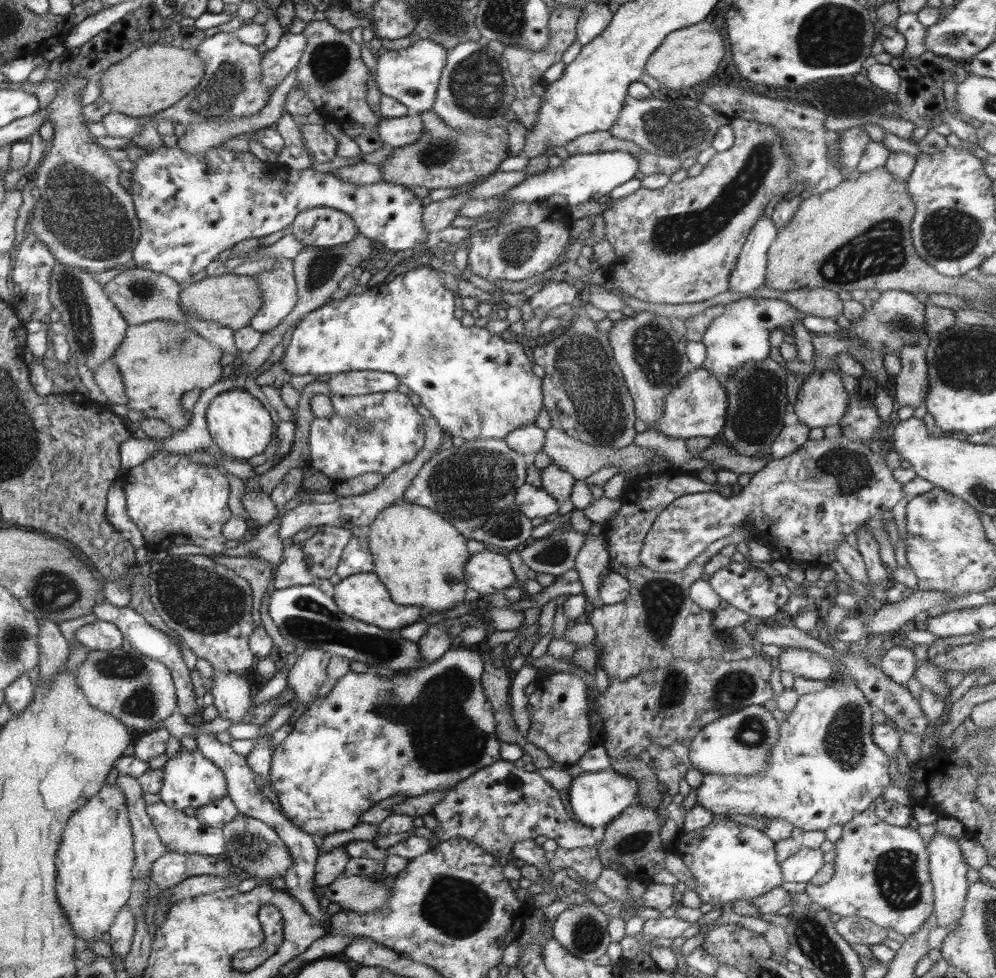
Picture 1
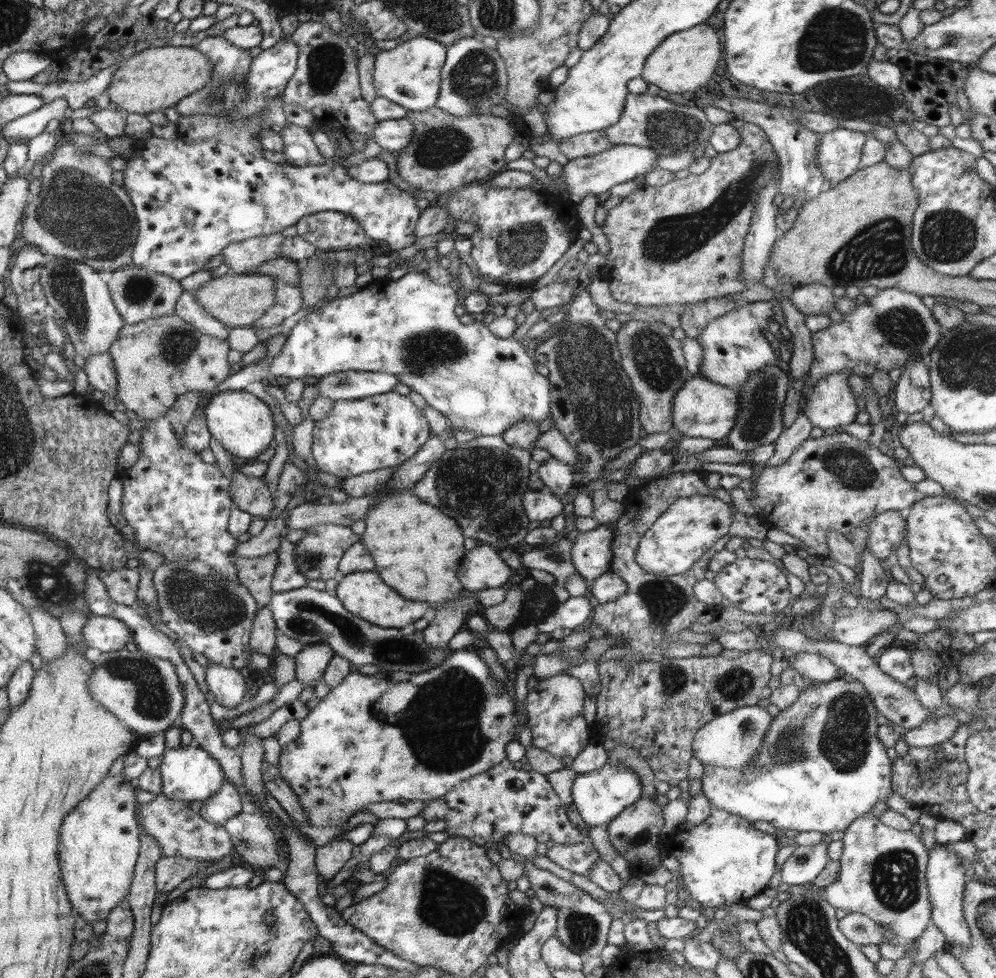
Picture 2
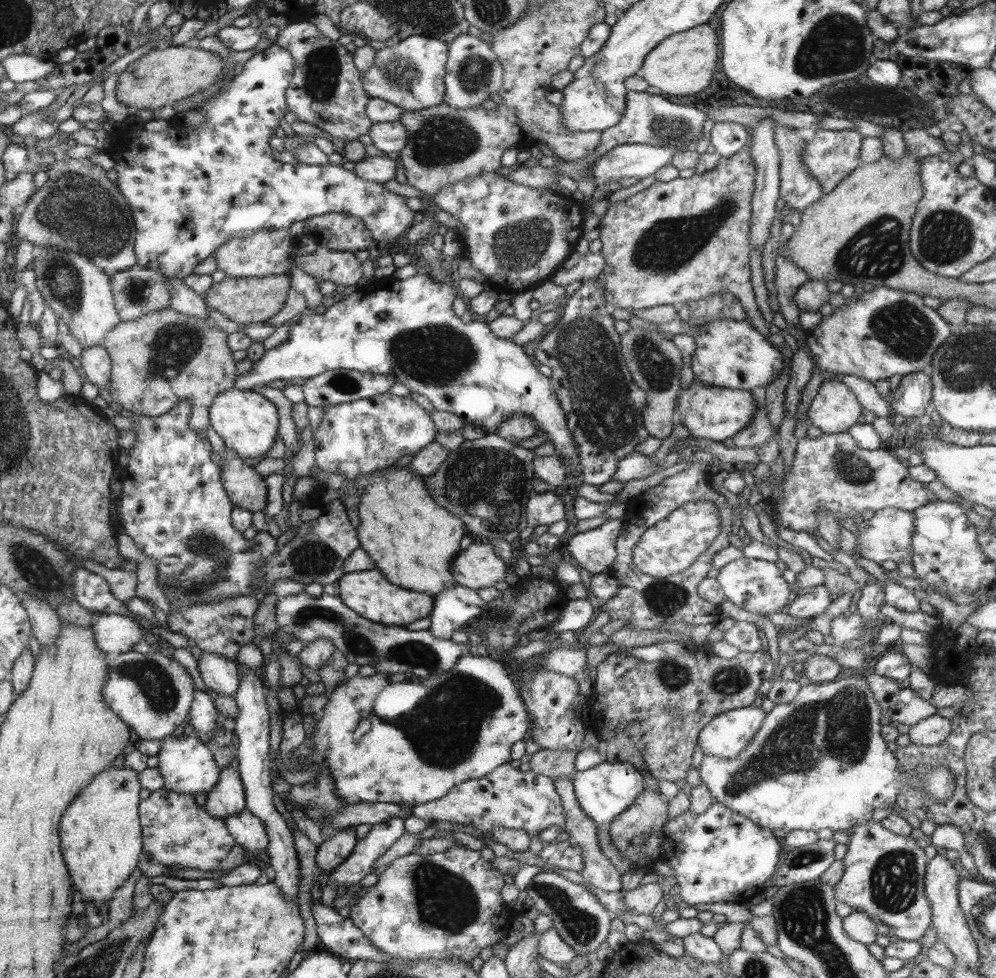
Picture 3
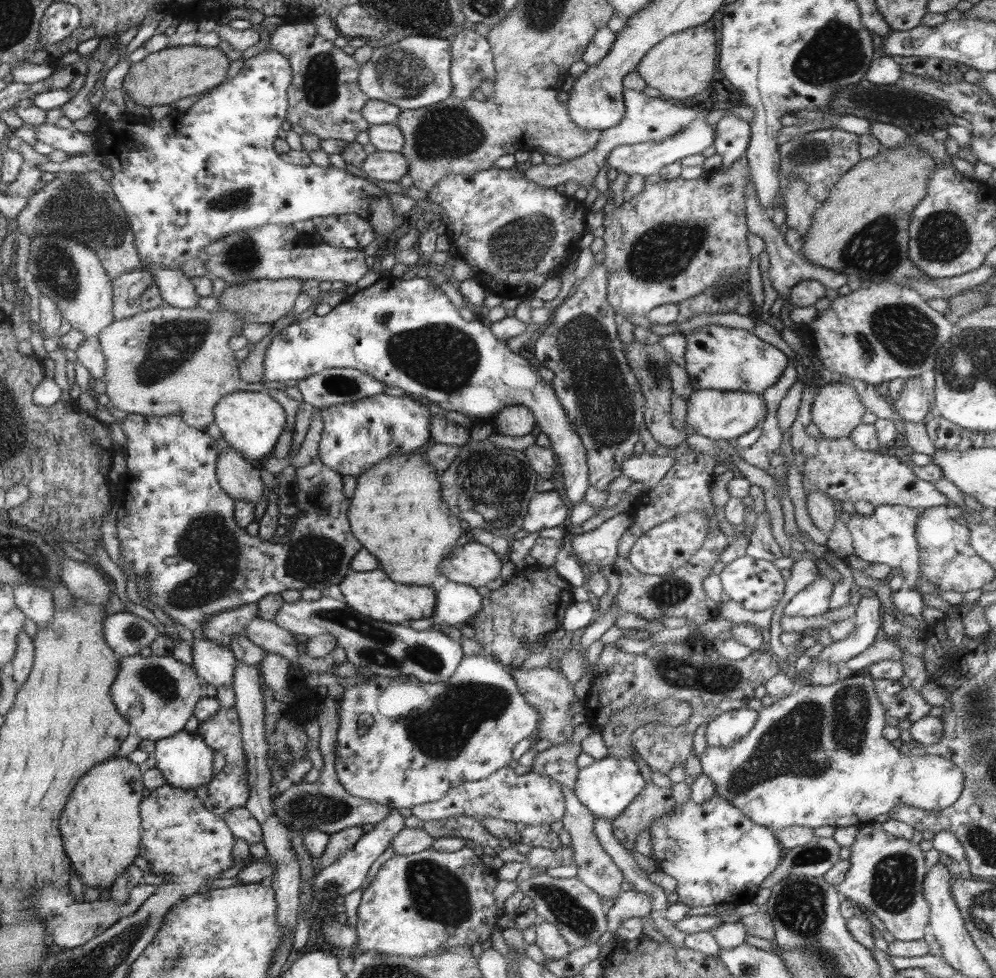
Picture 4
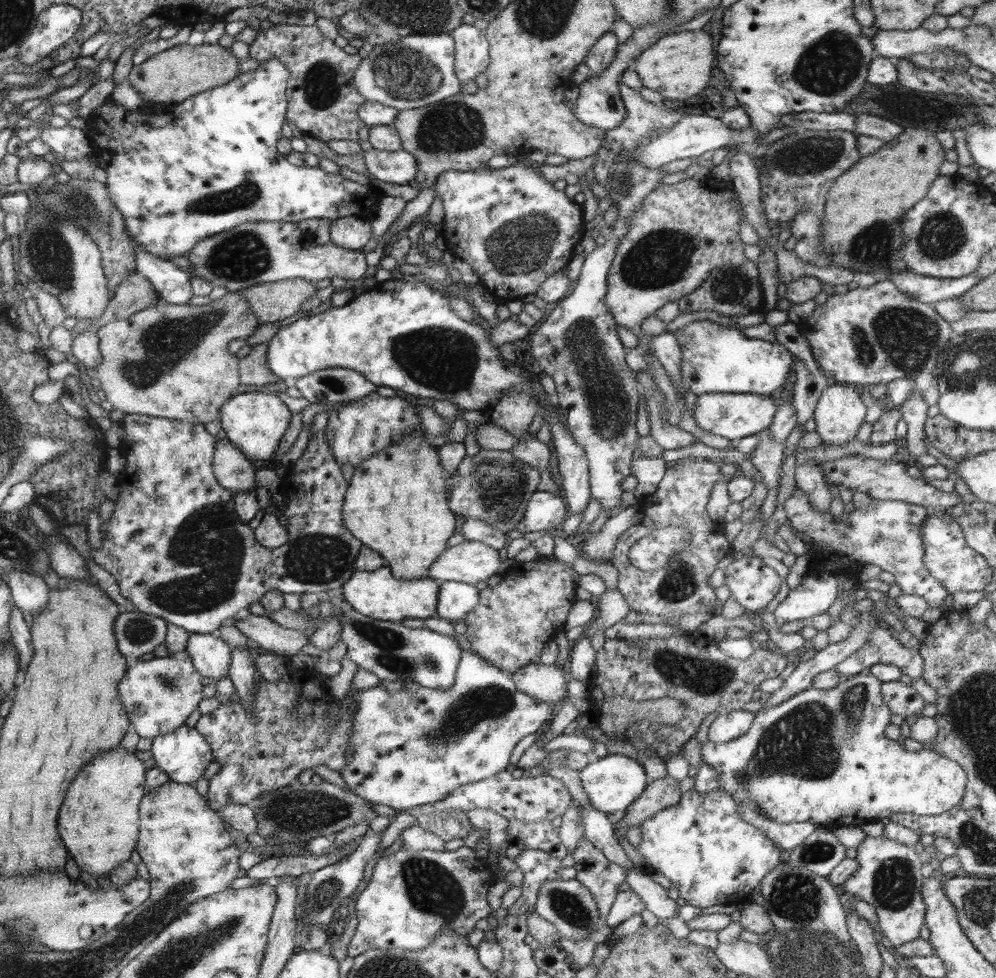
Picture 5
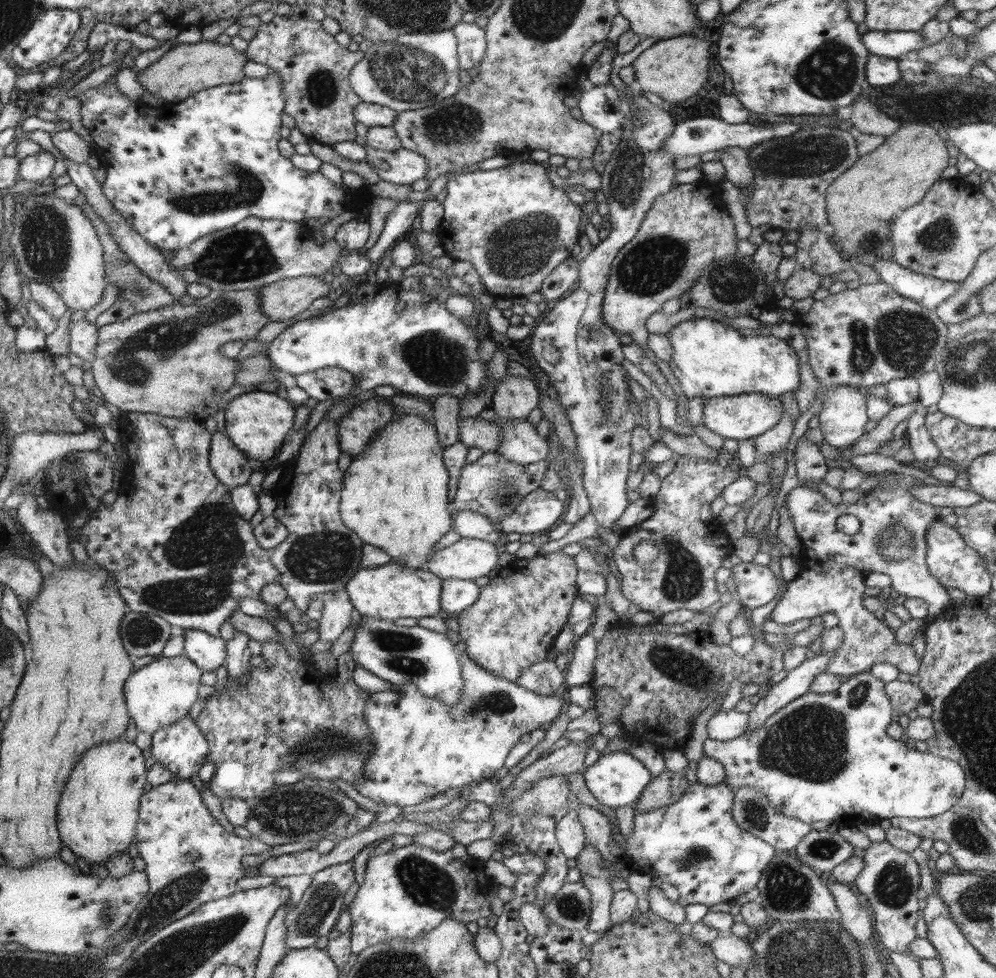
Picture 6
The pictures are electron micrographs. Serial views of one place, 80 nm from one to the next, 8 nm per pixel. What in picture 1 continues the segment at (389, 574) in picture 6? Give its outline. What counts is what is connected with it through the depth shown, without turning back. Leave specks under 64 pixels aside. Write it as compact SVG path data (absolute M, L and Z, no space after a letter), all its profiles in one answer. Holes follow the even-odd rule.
M374 573L353 574L338 581L332 589L331 595L334 602L342 611L352 618L361 619L374 626L381 627L382 630L403 629L414 622L422 620L426 610L421 606L402 605L393 601L388 587Z

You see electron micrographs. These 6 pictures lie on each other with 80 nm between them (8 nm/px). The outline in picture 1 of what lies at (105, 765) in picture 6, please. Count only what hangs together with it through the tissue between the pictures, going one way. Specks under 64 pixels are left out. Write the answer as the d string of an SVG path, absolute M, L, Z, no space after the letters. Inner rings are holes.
M117 783L103 786L96 797L92 797L70 816L62 833L60 847L57 849L56 899L58 904L65 908L74 931L78 932L81 948L88 947L83 940L102 939L102 933L106 933L110 926L113 926L117 915L128 905L132 896L133 867L136 865L137 852L126 802L124 790L117 786Z

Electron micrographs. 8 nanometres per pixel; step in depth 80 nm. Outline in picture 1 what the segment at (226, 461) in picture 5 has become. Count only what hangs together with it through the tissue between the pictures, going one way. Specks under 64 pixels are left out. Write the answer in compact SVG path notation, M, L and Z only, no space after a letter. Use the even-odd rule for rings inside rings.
M246 486L242 504L250 516L250 521L256 522L260 527L270 525L281 512L271 500L271 493L264 492L259 487L247 488Z

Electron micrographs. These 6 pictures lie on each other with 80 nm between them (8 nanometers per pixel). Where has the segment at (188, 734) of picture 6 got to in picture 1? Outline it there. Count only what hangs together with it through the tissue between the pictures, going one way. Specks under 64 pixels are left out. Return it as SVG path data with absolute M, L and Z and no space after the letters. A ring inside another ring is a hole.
M185 748L176 757L169 758L162 768L163 783L159 792L161 801L178 810L198 808L227 796L228 780L225 773L212 759L208 759L198 751L188 751Z

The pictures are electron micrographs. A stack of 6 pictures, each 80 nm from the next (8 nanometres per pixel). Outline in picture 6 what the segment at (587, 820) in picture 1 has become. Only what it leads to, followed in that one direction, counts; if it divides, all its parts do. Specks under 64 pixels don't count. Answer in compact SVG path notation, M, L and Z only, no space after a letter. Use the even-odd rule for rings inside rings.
M626 751L605 752L591 766L582 771L586 786L599 800L600 804L608 808L622 808L622 806L634 806L640 798L642 791L653 779L650 771L642 762Z

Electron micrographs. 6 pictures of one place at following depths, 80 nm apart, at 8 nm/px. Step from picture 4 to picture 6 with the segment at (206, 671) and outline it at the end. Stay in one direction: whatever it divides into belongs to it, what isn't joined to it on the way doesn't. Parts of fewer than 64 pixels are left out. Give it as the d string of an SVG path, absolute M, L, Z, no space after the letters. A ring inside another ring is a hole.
M182 630L184 656L192 659L202 670L216 671L226 663L226 641L201 630Z

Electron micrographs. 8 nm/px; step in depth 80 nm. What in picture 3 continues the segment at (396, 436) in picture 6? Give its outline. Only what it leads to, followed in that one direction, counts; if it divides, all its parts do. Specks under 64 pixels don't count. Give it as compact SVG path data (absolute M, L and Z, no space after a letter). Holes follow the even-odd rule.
M405 462L402 469L378 470L360 494L358 538L374 559L376 568L391 583L435 597L457 585L452 562L461 552L466 526L432 497L428 477L413 474Z

